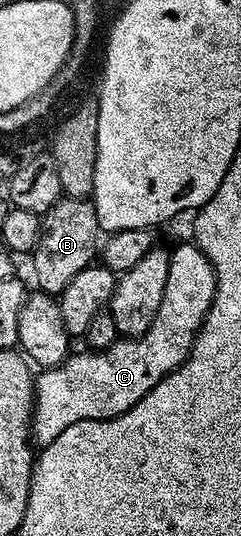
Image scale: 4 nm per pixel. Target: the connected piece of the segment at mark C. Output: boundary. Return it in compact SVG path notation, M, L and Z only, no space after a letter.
M170 264L165 293L153 324L139 338L118 338L105 350L72 352L60 366L38 371L31 437L36 447L53 444L65 428L81 420L105 420L123 415L140 402L169 372L182 366L194 346L216 292L216 270Z

